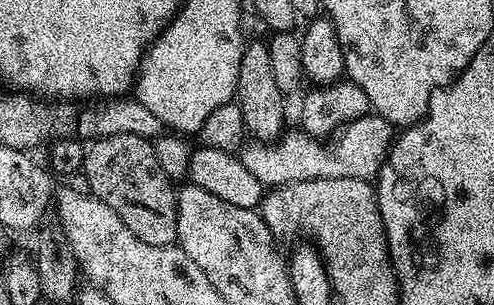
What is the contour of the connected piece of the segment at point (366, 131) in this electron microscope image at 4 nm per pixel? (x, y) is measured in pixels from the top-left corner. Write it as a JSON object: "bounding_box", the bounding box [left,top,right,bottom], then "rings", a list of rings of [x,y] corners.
{"bounding_box":[238,112,394,188],"rings":[[[375,112],[363,114],[361,118],[349,122],[331,141],[312,138],[299,128],[291,130],[269,143],[249,141],[249,146],[244,151],[239,151],[238,157],[242,164],[246,164],[246,169],[251,174],[258,176],[265,188],[286,186],[290,182],[305,182],[315,178],[375,179],[388,158],[388,150],[394,141],[394,127],[381,114]]]}

